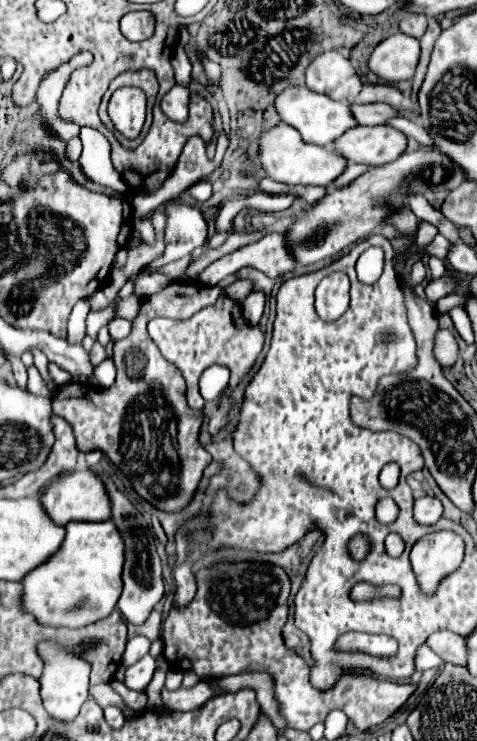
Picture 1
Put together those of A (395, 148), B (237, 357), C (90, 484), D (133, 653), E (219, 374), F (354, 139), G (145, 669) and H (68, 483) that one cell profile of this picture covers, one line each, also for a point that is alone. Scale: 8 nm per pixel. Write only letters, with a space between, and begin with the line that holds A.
A F
B
C H
D
E
G

